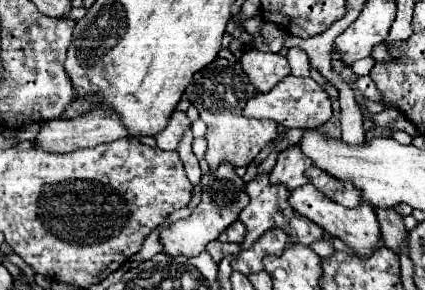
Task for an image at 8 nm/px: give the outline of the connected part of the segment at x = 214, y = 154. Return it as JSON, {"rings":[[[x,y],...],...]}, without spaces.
{"rings":[[[217,57],[213,63],[203,67],[193,75],[193,83],[185,89],[185,97],[199,111],[201,119],[207,123],[207,153],[205,159],[211,169],[221,161],[229,161],[233,167],[249,165],[257,153],[277,137],[277,123],[271,119],[247,119],[243,117],[243,107],[247,99],[255,97],[259,91],[249,81],[241,63]]]}

